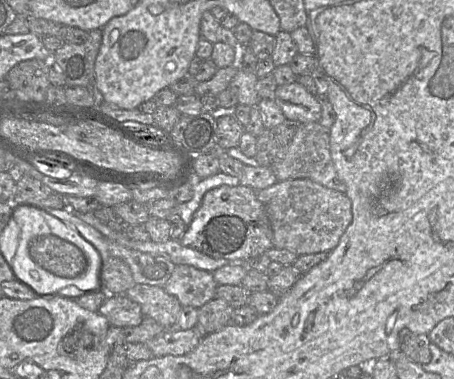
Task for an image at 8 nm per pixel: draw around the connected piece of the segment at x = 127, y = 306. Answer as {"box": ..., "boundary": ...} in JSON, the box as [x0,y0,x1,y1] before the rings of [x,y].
{"box":[98,295,144,329],"boundary":[[[109,295],[98,312],[108,320],[110,326],[123,329],[138,326],[144,320],[140,305],[126,295]]]}

